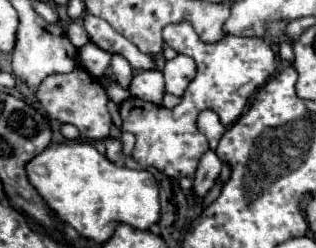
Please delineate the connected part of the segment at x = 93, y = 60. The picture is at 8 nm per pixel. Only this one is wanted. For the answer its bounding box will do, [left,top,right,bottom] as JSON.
[78,41,110,79]

